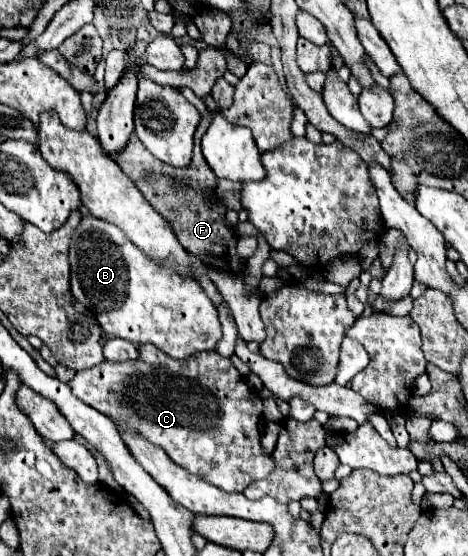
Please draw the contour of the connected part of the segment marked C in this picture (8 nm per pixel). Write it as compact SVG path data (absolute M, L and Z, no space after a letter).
M153 344L139 346L139 358L127 362L101 362L99 366L79 370L67 386L71 392L99 410L115 424L125 424L125 428L137 432L151 444L161 446L167 456L189 470L191 474L201 476L205 482L223 488L225 492L243 492L251 482L265 478L271 472L271 456L263 454L259 444L261 440L261 416L263 404L257 392L251 392L243 376L229 362L229 358L219 356L215 350L197 352L183 360L171 358Z

